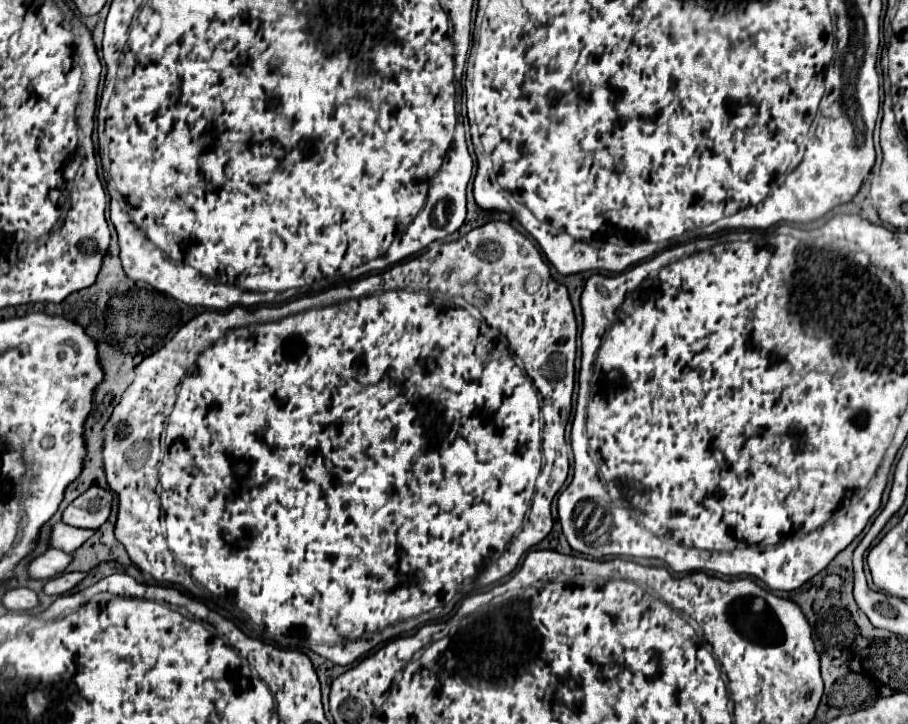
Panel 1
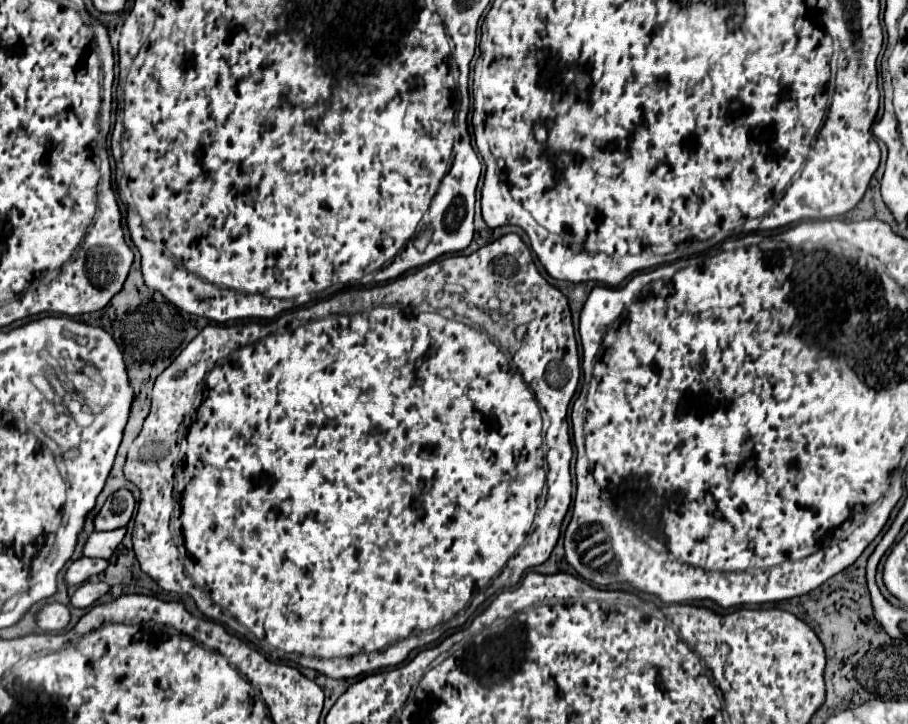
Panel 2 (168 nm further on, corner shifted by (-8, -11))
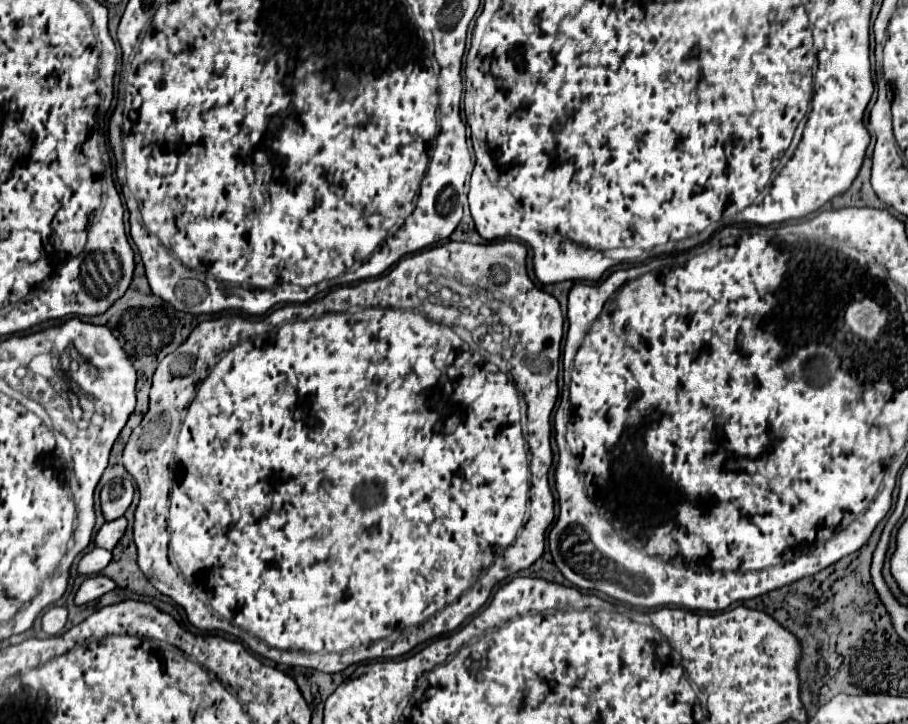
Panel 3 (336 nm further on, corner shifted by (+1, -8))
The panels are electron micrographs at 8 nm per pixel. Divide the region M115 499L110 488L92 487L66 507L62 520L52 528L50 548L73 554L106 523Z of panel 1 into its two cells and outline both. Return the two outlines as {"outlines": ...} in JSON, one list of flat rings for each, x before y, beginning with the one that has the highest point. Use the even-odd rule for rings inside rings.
{"outlines":[[[92,487,66,507,61,522,72,527,97,530,108,521,114,499,110,488]],[[60,521,52,528,50,548,73,554,76,549,81,548,87,540,90,540,95,532,96,529,72,527]]]}

